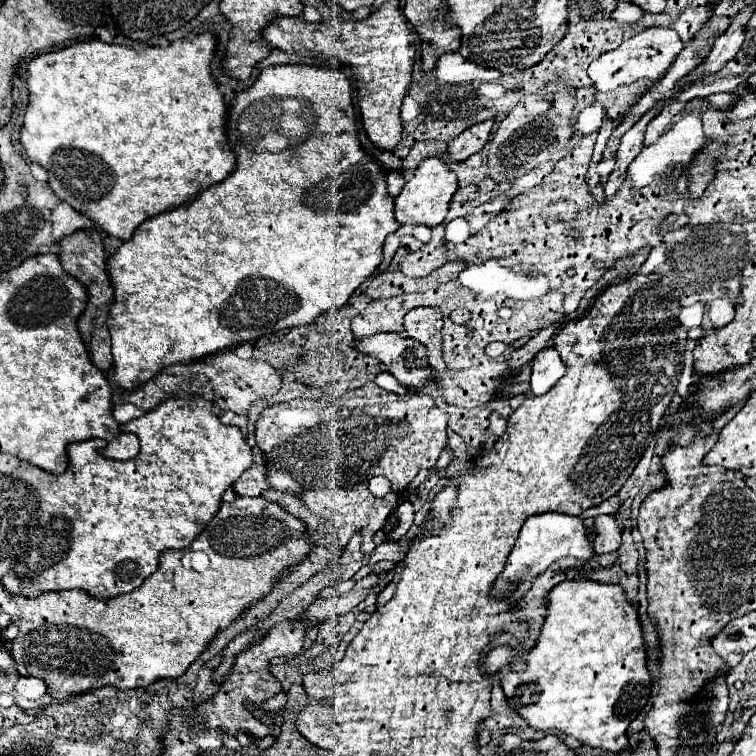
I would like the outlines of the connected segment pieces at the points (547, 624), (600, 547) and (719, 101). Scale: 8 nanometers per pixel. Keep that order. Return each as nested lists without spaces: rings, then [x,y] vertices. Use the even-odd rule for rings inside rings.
[[[562,581],[556,585],[546,595],[546,617],[536,645],[530,651],[500,645],[486,655],[484,671],[500,679],[508,705],[532,729],[556,729],[564,737],[576,737],[582,745],[600,747],[612,753],[618,753],[628,745],[626,729],[648,703],[652,687],[636,609],[626,601],[622,587],[590,581]],[[518,659],[526,663],[526,667],[520,671],[510,667],[510,663]]]
[[[598,515],[594,519],[594,531],[596,531],[596,537],[594,537],[594,551],[596,553],[610,553],[610,551],[616,551],[622,543],[620,539],[620,527],[616,523],[616,515]]]
[[[716,93],[716,95],[710,95],[706,99],[714,107],[730,107],[738,99],[738,93]]]

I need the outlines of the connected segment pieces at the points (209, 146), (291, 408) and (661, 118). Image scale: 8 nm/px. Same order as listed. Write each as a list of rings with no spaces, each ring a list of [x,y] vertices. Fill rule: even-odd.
[[[200,33],[200,35],[192,37],[192,41],[178,39],[178,41],[170,43],[168,47],[148,47],[144,53],[136,53],[134,49],[128,49],[122,45],[114,45],[114,43],[110,45],[110,43],[102,43],[102,41],[92,39],[92,41],[74,43],[70,47],[60,49],[60,51],[52,51],[52,53],[44,53],[44,55],[34,57],[28,63],[30,103],[26,107],[24,125],[20,131],[20,143],[22,143],[28,159],[32,163],[42,165],[48,171],[48,177],[50,177],[48,185],[62,201],[66,201],[76,211],[80,211],[82,215],[92,219],[108,235],[124,239],[124,241],[130,239],[142,221],[146,221],[154,215],[160,215],[164,211],[170,211],[174,207],[180,207],[190,197],[202,193],[206,187],[212,187],[218,181],[224,181],[236,165],[234,153],[230,151],[228,139],[224,135],[226,105],[224,105],[224,99],[218,93],[218,87],[210,75],[214,45],[216,45],[216,41],[214,41],[212,33]]]
[[[366,383],[366,385],[362,385],[362,387],[354,389],[354,391],[346,391],[346,393],[344,393],[342,397],[338,397],[338,399],[332,399],[332,397],[326,395],[326,397],[320,397],[320,399],[294,399],[294,401],[284,401],[284,403],[276,403],[276,405],[266,407],[266,409],[262,411],[262,415],[258,417],[258,421],[256,421],[256,443],[258,443],[258,447],[260,447],[262,455],[264,455],[264,461],[266,461],[266,479],[268,479],[268,483],[270,483],[270,487],[272,487],[274,491],[288,491],[288,493],[292,493],[292,495],[298,495],[298,497],[306,503],[306,507],[310,509],[310,513],[314,513],[314,515],[318,515],[318,517],[324,517],[324,519],[334,519],[334,517],[338,517],[338,523],[334,523],[334,527],[336,527],[336,531],[338,531],[338,541],[340,541],[342,549],[348,545],[348,541],[350,541],[350,537],[352,537],[354,533],[362,533],[362,547],[360,547],[360,551],[362,551],[364,555],[368,555],[368,553],[372,553],[374,547],[376,547],[376,545],[372,543],[372,535],[374,535],[378,529],[382,529],[384,523],[386,523],[386,519],[394,513],[394,509],[396,509],[396,505],[398,505],[398,495],[412,483],[412,479],[418,475],[420,469],[436,465],[436,461],[438,461],[442,449],[448,445],[446,425],[448,425],[448,413],[442,411],[430,395],[424,395],[424,393],[406,393],[406,395],[398,395],[398,393],[380,389],[376,383]],[[374,475],[382,475],[382,477],[386,477],[386,479],[392,483],[392,489],[390,489],[390,493],[386,493],[386,497],[380,497],[380,499],[378,499],[378,497],[374,497],[374,495],[368,491],[368,481],[370,481],[370,477],[374,477]]]
[[[672,101],[670,105],[666,105],[666,107],[648,123],[646,135],[644,135],[644,145],[654,143],[654,141],[664,133],[664,129],[670,125],[670,119],[672,119],[676,113],[680,113],[682,109],[684,109],[684,103],[680,103],[680,101]]]

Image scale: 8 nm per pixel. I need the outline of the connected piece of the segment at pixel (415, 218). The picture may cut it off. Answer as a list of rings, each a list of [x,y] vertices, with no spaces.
[[[428,157],[424,159],[418,169],[412,173],[412,177],[408,177],[406,185],[402,187],[402,193],[396,197],[396,205],[394,205],[394,215],[396,221],[400,225],[426,225],[426,227],[436,227],[446,219],[448,213],[448,205],[452,195],[458,189],[458,179],[456,173],[448,169],[448,165],[436,157]]]

